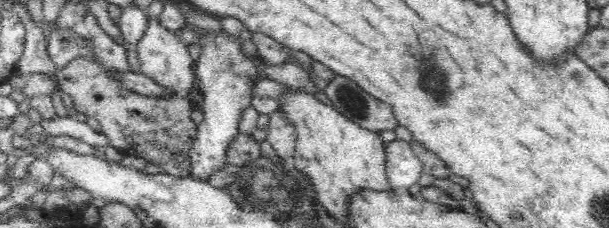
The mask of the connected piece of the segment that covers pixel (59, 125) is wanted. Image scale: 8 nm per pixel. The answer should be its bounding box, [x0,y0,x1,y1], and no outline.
[42,116,111,148]

